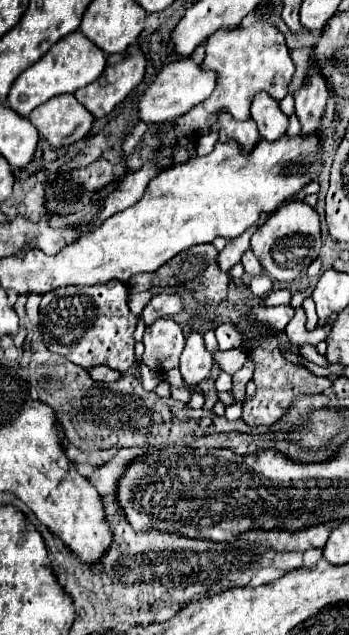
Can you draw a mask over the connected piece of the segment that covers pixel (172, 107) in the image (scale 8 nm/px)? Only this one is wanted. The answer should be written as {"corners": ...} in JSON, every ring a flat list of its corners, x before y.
{"corners":[[191,57,171,61,161,69,157,79,151,83,151,87,143,93,139,101,139,117,145,123,167,123,181,115,185,115,193,105,205,101,217,83,217,75,211,75,211,71,205,71,201,65,197,65]]}

